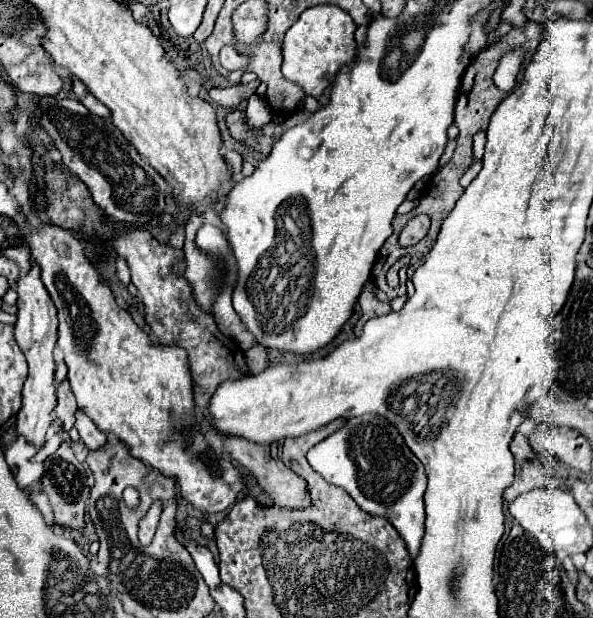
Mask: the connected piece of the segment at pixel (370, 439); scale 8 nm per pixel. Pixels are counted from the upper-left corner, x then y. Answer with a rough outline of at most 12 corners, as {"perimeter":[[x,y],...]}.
{"perimeter":[[349,419],[307,461],[417,557],[427,473],[395,425]]}

